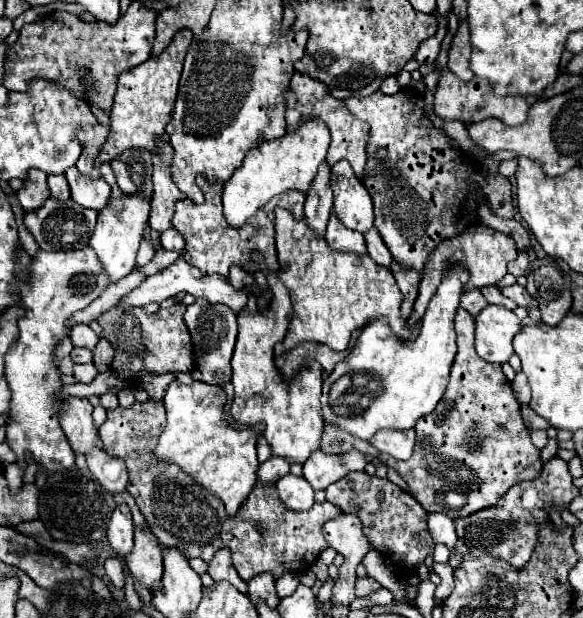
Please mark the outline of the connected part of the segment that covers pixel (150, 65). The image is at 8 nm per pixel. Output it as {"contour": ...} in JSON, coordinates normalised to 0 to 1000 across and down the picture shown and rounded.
{"contour":[[[328,47],[304,50],[297,66],[276,89],[269,89],[269,92],[259,89],[238,108],[228,108],[204,121],[201,150],[197,150],[194,173],[187,183],[190,209],[163,257],[163,270],[189,261],[196,251],[206,251],[211,241],[221,241],[221,238],[242,238],[242,241],[266,244],[266,225],[286,222],[283,202],[290,199],[290,189],[297,180],[297,167],[304,157],[304,138],[307,138],[307,125],[310,125],[310,112],[314,112],[314,95],[317,95],[321,76],[328,70],[328,60],[331,60]]]}

